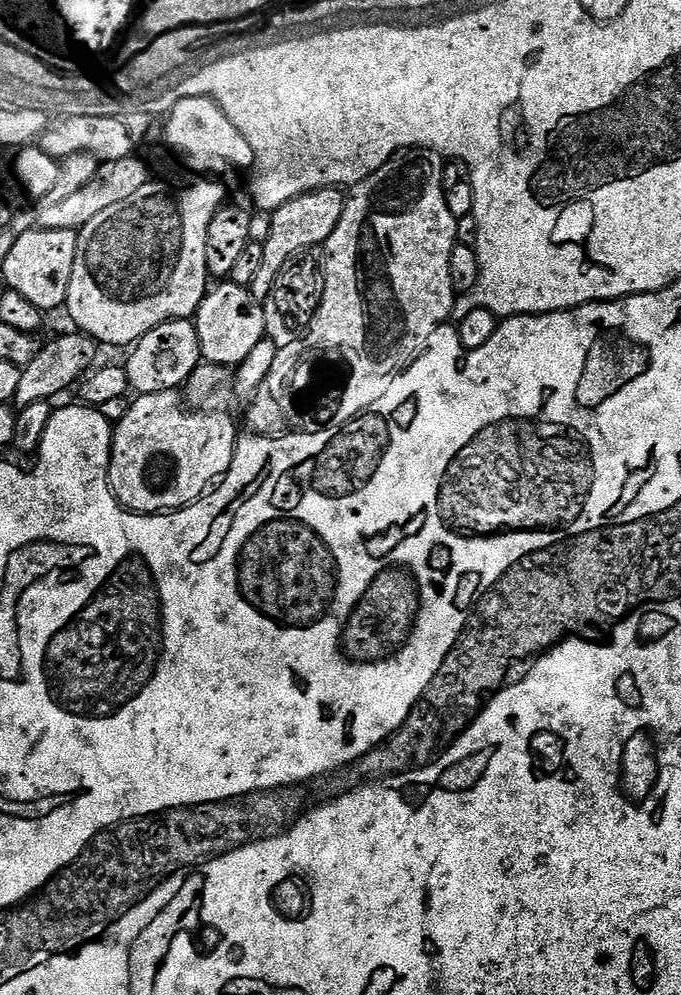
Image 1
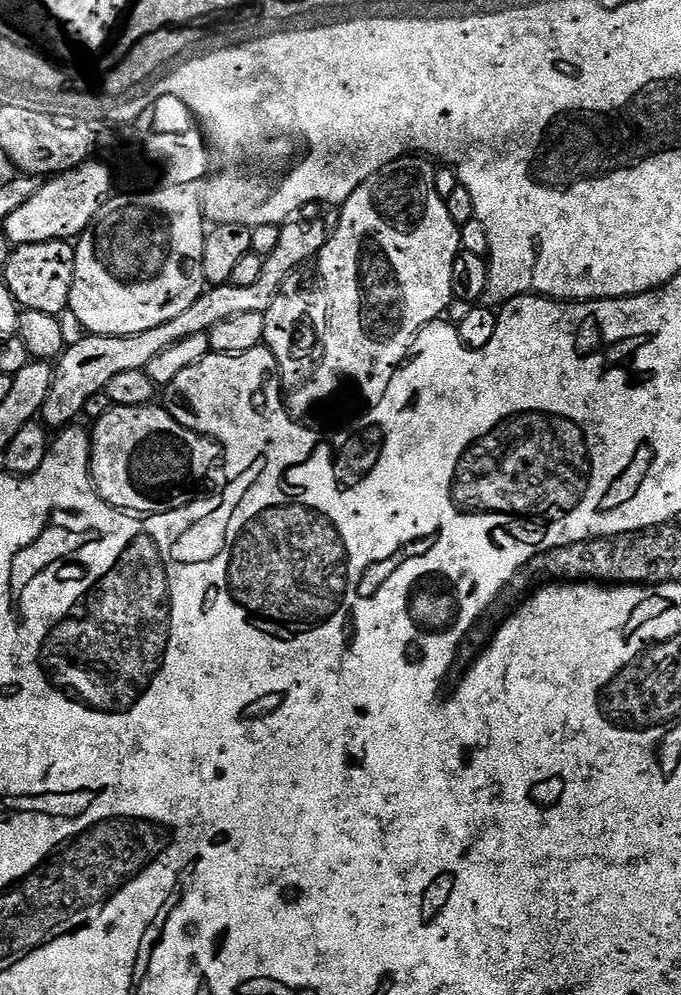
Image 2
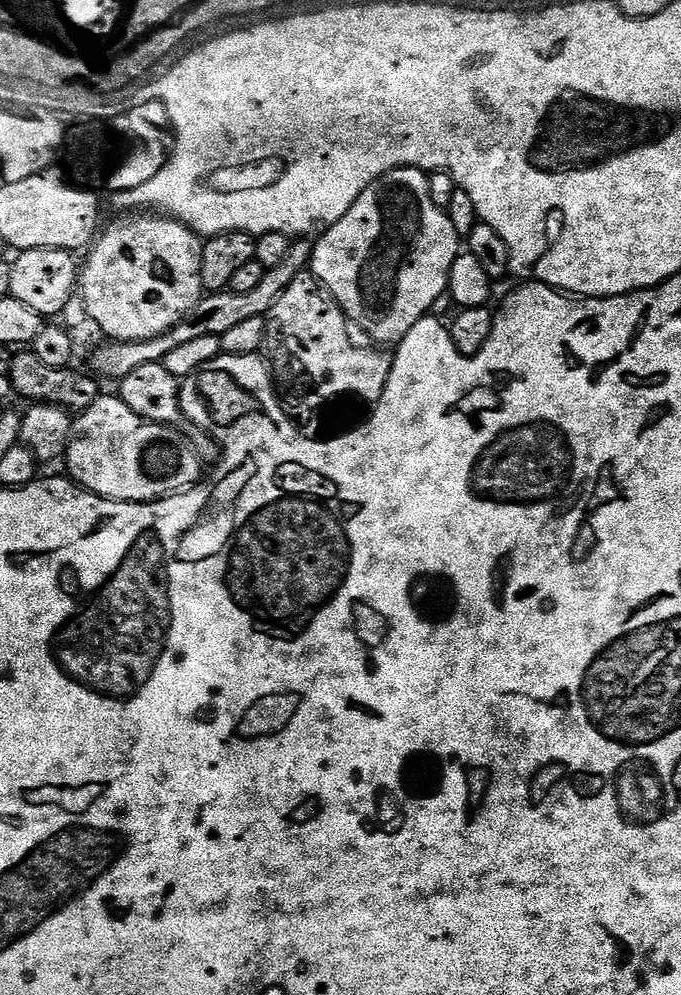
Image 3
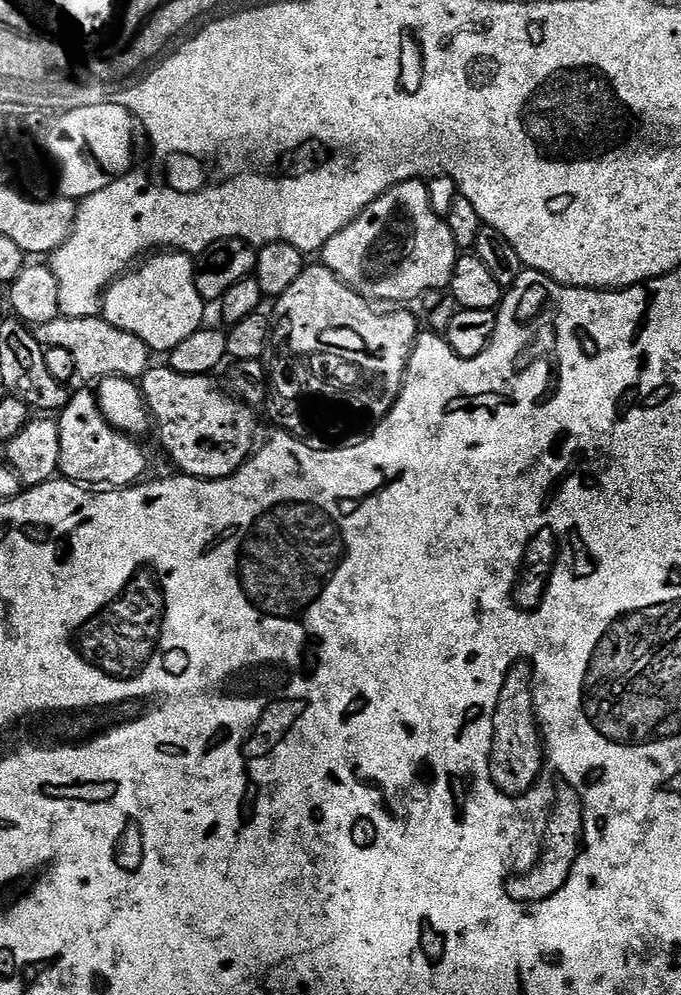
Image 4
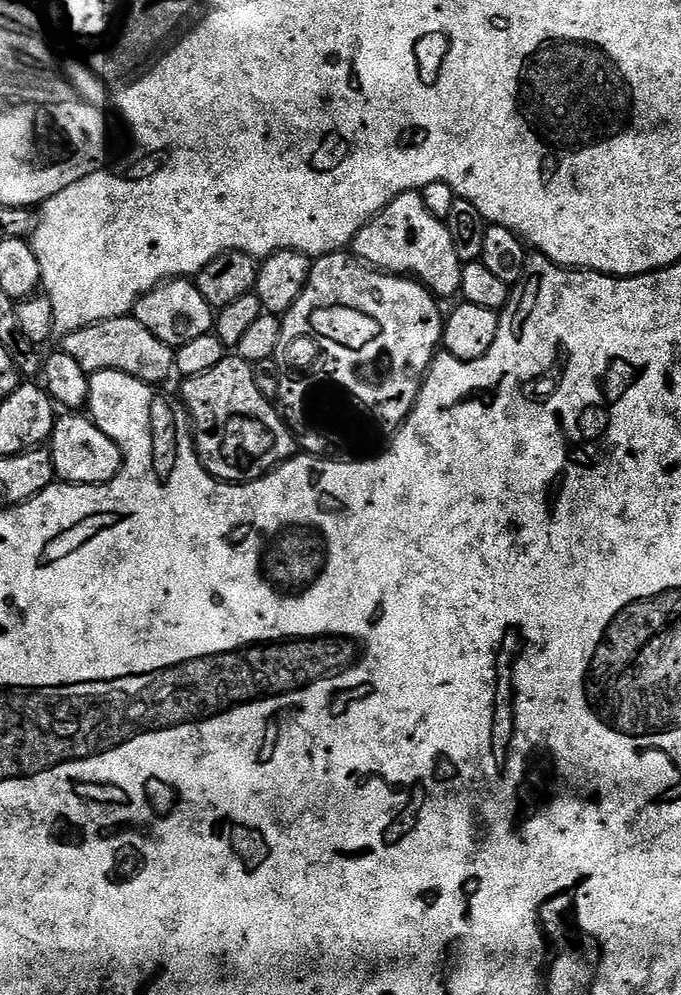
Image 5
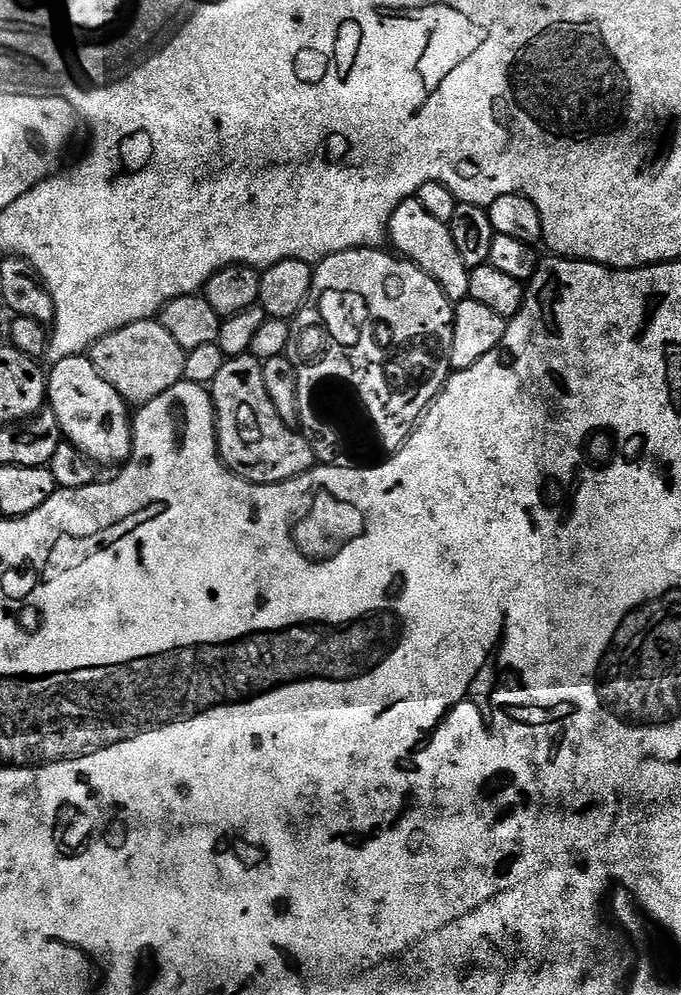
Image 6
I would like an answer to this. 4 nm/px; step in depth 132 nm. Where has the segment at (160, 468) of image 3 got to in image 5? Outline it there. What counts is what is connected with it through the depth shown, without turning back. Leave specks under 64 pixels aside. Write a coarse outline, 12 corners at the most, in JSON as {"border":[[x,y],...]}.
{"border":[[76,410],[50,441],[56,480],[105,484],[124,455]]}

